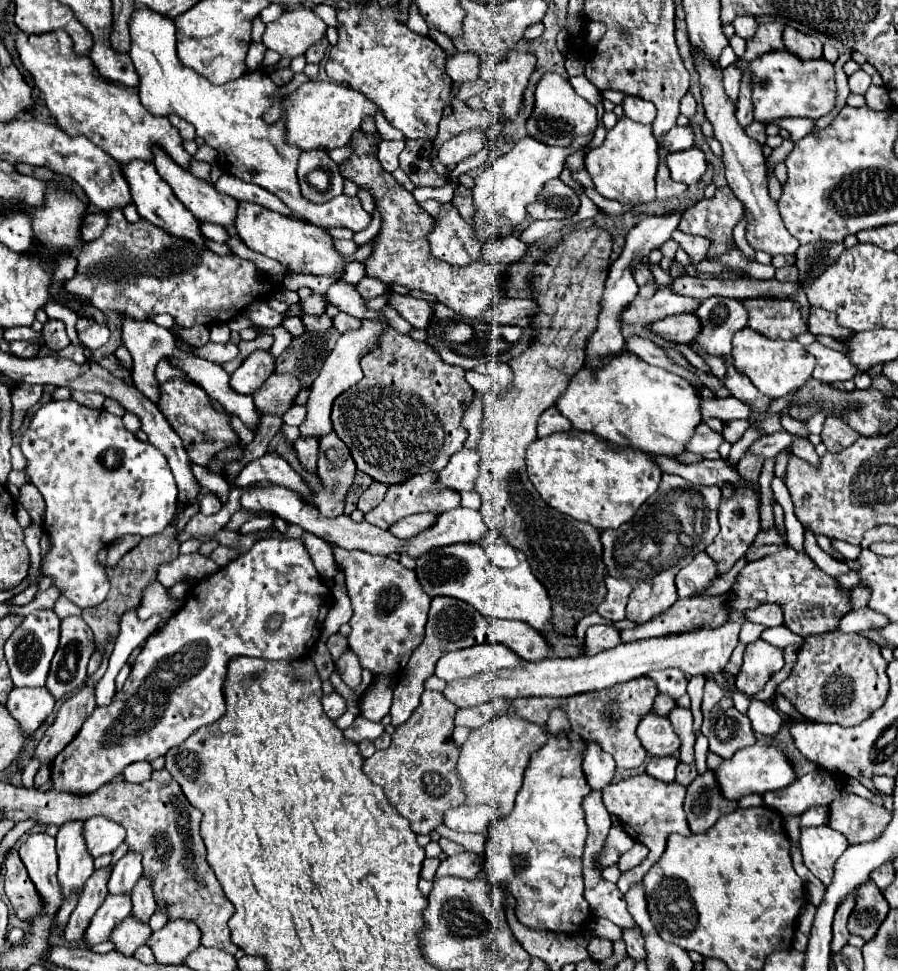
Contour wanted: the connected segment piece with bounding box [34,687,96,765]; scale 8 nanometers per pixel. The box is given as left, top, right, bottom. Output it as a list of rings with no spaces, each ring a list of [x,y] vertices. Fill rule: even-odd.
[[[82,687],[76,695],[64,701],[56,713],[54,723],[48,727],[36,747],[36,759],[44,765],[50,765],[54,757],[62,751],[62,747],[74,739],[74,735],[80,731],[82,723],[94,711],[94,707],[94,691],[90,687]]]

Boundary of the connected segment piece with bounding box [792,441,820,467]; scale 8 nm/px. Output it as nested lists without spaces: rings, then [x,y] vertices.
[[[798,441],[798,445],[794,445],[794,447],[792,447],[792,453],[820,467],[820,463],[818,463],[818,461],[820,461],[820,457],[818,457],[818,453],[814,451],[814,445],[812,445],[810,441]]]

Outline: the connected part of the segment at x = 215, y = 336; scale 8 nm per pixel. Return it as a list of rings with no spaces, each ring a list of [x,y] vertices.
[[[226,323],[212,325],[210,337],[212,337],[212,341],[214,341],[214,343],[226,343],[226,341],[230,341],[230,327],[228,327]]]

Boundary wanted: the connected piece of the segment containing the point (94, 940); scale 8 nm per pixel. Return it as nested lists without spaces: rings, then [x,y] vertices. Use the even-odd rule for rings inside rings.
[[[108,895],[102,907],[96,911],[96,915],[90,921],[90,927],[86,929],[86,945],[98,945],[110,939],[110,933],[130,915],[132,901],[128,897],[114,897]]]

